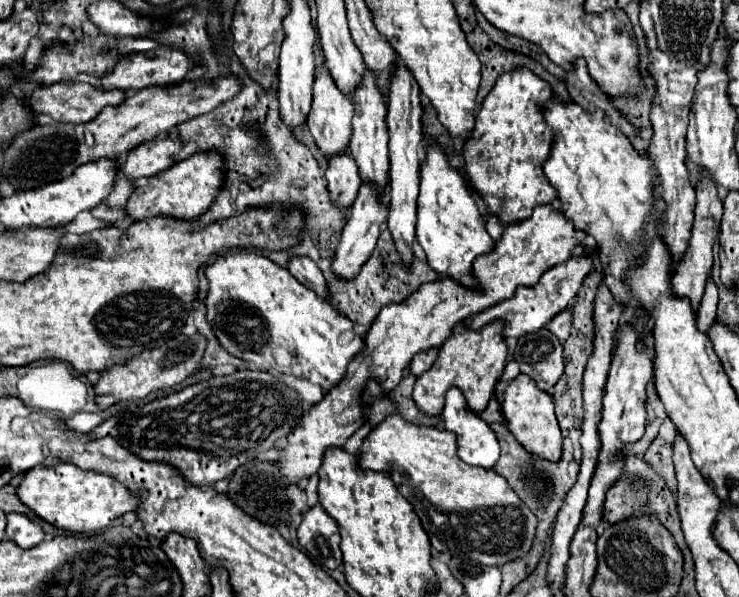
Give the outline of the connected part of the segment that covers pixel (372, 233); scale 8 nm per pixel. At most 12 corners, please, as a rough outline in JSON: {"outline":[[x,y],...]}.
{"outline":[[363,182],[333,272],[353,278],[389,216],[383,190]]}

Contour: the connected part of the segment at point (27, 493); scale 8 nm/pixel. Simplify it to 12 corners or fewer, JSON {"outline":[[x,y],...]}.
{"outline":[[71,462],[31,468],[17,486],[39,518],[103,530],[141,496]]}

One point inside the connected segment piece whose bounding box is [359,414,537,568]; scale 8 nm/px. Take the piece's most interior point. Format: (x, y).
(466, 511)

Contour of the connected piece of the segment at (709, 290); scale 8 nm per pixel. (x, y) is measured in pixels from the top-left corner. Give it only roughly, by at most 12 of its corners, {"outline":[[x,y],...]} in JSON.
{"outline":[[709,276],[705,284],[697,324],[709,330],[717,312],[717,286]]}

